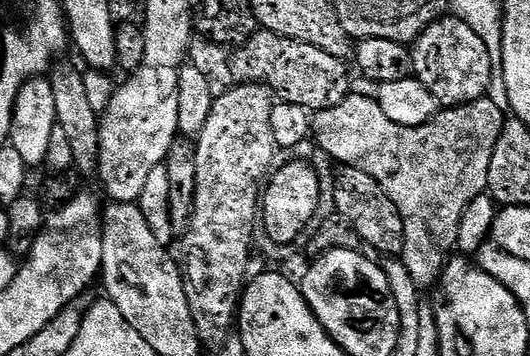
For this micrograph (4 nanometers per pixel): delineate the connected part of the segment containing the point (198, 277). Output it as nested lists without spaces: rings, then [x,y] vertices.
[[[242,83],[237,87],[239,89],[230,89],[223,97],[222,94],[215,96],[214,106],[208,115],[208,123],[204,123],[201,133],[196,138],[198,149],[196,147],[193,150],[194,166],[196,167],[196,199],[194,200],[194,216],[190,219],[188,234],[190,233],[190,249],[192,252],[198,254],[195,257],[188,258],[186,265],[184,261],[184,280],[186,282],[186,294],[188,295],[188,307],[192,311],[192,319],[196,323],[199,334],[206,339],[224,336],[226,328],[229,325],[231,328],[231,325],[235,322],[238,302],[240,300],[239,294],[241,294],[248,281],[246,272],[250,269],[250,248],[254,245],[254,225],[256,229],[256,222],[260,217],[260,186],[267,180],[268,174],[275,164],[274,153],[276,154],[276,146],[272,139],[272,111],[276,104],[275,98],[269,89],[259,84],[247,85]]]

